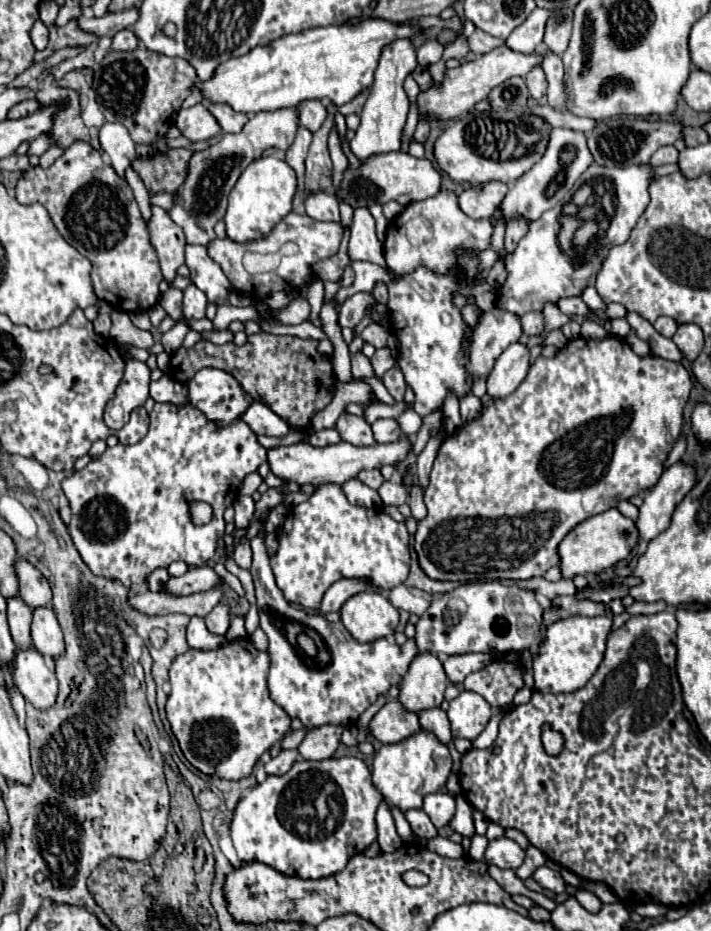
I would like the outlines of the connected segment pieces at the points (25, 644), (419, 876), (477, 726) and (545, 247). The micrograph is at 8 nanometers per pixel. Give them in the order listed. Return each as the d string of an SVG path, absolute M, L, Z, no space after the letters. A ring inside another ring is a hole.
M20 597L8 599L8 623L10 623L10 633L18 649L32 649L32 639L30 639L30 619L32 619L32 609L22 603Z
M406 871L406 873L402 873L402 881L406 883L406 885L426 885L428 883L428 877L424 875L424 873L420 873L420 871Z
M462 691L450 701L448 719L452 725L452 737L476 739L492 717L492 707L474 691Z
M596 163L590 165L590 169L584 173L584 181L594 187L594 193L602 199L602 211L596 215L598 231L592 235L592 239L580 247L580 255L574 255L574 249L564 251L558 239L558 233L562 229L560 225L560 213L562 207L550 209L540 219L530 223L528 233L520 239L514 253L506 257L506 271L508 277L504 285L498 289L498 309L510 311L518 317L522 317L528 311L542 311L546 303L558 303L558 299L564 297L576 297L582 295L582 291L590 285L594 285L596 275L608 255L608 249L620 243L626 243L630 237L630 231L634 229L636 221L644 213L644 209L650 203L648 197L648 185L652 183L654 169L650 165L632 165L632 167L600 167Z

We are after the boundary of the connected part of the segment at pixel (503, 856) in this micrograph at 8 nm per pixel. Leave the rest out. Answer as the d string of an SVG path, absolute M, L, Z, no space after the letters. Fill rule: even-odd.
M506 837L490 841L486 855L484 855L488 865L496 865L500 869L512 869L512 871L522 865L524 857L526 857L526 853L520 849L520 845Z

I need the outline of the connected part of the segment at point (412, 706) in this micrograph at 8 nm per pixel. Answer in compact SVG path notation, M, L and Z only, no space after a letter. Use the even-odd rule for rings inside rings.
M424 653L410 663L410 669L402 679L398 701L406 707L406 711L414 713L440 707L446 685L448 679L440 659L432 653Z

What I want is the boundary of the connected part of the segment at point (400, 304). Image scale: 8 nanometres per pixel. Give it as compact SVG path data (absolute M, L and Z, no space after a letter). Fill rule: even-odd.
M354 261L352 269L356 277L348 293L372 291L374 283L378 281L388 285L388 291L390 291L388 313L392 317L392 329L400 339L398 365L404 373L406 383L410 383L414 389L414 395L416 395L414 411L424 417L432 409L442 407L448 389L454 389L454 393L460 399L468 395L470 385L466 383L466 367L464 367L468 361L468 351L466 351L466 357L460 357L460 343L464 333L468 333L468 327L464 325L460 311L452 305L452 297L458 287L454 273L434 275L428 269L420 267L414 273L404 275L400 281L394 281L392 275L386 273L376 263Z

